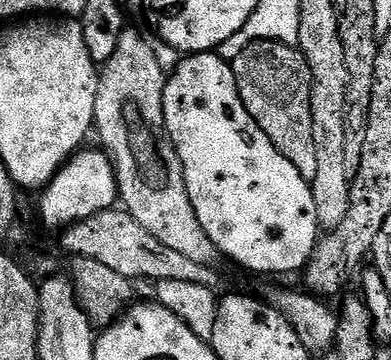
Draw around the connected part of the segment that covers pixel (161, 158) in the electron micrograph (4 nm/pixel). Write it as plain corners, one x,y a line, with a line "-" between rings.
131,27
124,28
117,51
101,65
93,129
99,132
102,152
115,166
119,201
126,213
133,215
149,235
161,239
165,247
186,255
193,263
214,266
221,257
219,248
205,235
205,227
193,211
183,164
167,134
163,102
167,78
157,55
153,55
151,41

